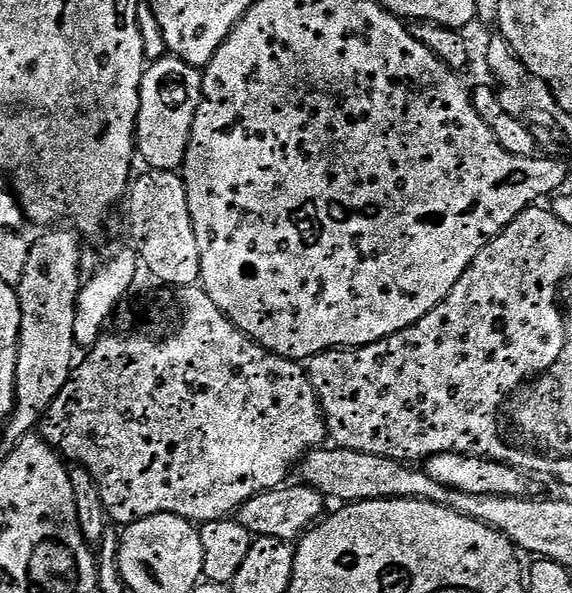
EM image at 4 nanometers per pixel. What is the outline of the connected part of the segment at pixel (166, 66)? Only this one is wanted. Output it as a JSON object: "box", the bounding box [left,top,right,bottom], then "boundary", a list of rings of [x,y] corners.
{"box":[135,56,203,171],"boundary":[[[175,56],[160,58],[145,69],[140,81],[140,107],[136,117],[135,153],[150,170],[179,171],[184,165],[194,116],[198,112],[203,73]]]}

